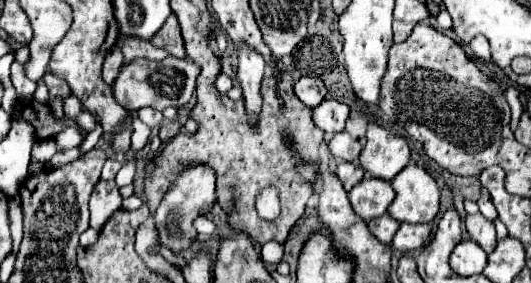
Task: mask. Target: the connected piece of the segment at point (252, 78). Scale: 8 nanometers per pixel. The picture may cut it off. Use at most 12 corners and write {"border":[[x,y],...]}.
{"border":[[239,49],[237,79],[245,113],[257,129],[265,61],[253,49]]}

